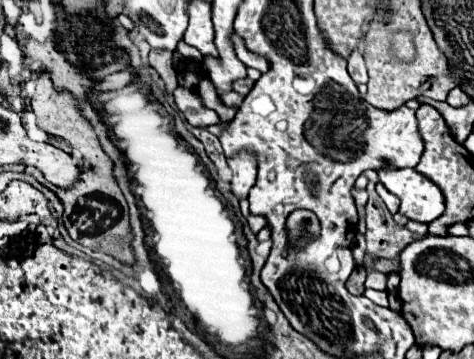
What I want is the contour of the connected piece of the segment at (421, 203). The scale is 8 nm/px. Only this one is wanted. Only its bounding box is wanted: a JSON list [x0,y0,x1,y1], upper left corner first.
[378,166,444,224]

